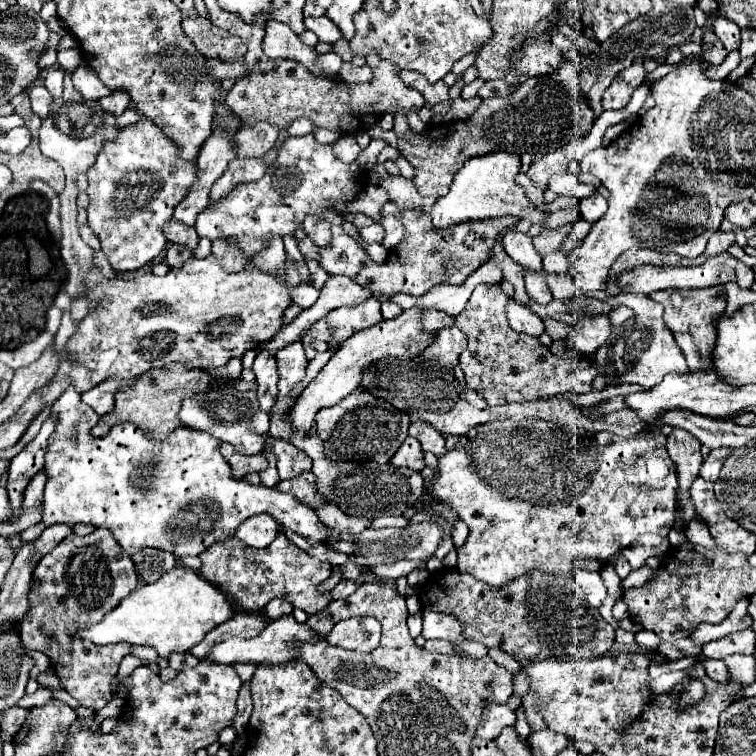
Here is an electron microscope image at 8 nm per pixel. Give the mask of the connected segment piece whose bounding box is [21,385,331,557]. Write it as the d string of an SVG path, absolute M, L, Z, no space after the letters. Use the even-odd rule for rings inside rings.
M69 385L53 403L51 413L59 417L59 423L57 431L53 431L53 435L49 437L49 451L45 455L47 485L43 523L25 529L21 533L23 541L35 541L45 527L55 523L93 523L95 527L107 527L129 555L137 553L143 547L159 547L173 553L175 557L197 557L213 541L233 537L241 521L259 513L271 513L271 517L275 517L281 525L307 537L313 545L331 539L327 531L321 529L321 521L317 519L315 511L309 505L301 505L291 493L233 479L229 475L227 461L219 453L219 441L207 433L179 427L167 439L151 441L141 435L141 429L137 429L133 423L121 423L115 425L105 437L97 439L89 433L89 429L93 427L91 409L81 401L81 393L73 385Z

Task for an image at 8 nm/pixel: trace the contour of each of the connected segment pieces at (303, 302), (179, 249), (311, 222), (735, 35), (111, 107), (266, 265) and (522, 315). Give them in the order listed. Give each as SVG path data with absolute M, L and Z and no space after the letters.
M299 285L299 287L291 289L291 297L293 297L295 305L305 309L305 307L311 307L317 301L319 291L313 285Z
M173 243L173 245L169 245L169 249L165 251L165 255L163 255L163 263L167 265L167 267L179 267L179 265L183 265L183 261L189 261L191 257L195 257L195 253L193 253L193 249L191 247L185 247L185 245L177 245L177 243Z
M321 211L321 215L307 215L305 221L303 221L303 229L305 233L321 247L321 245L327 245L329 239L331 239L331 225L341 225L343 223L343 217L333 213L333 211Z
M717 17L715 25L713 25L713 31L715 31L717 39L723 43L723 47L727 51L739 49L739 45L741 45L741 29L733 21L729 21L725 17Z
M113 93L113 95L109 95L109 97L99 99L99 103L101 103L101 107L103 107L107 113L119 117L119 115L129 107L129 97L127 97L127 93Z
M271 239L263 243L263 249L255 255L253 265L257 265L259 269L273 273L273 275L281 275L283 273L283 259L285 259L285 249L283 249L283 239Z
M513 299L507 305L507 319L511 329L517 333L527 333L531 337L539 337L541 333L545 333L543 321L535 313L531 313L525 305L519 305Z

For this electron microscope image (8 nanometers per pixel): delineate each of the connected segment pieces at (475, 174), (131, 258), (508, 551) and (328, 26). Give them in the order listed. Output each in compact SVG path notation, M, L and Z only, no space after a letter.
M489 153L481 157L469 159L461 171L457 171L455 181L445 197L439 197L433 207L419 207L421 213L427 213L433 229L447 229L451 225L477 221L477 219L491 219L491 217L505 217L515 215L519 219L531 219L533 223L545 221L545 211L537 209L527 197L523 187L515 183L519 175L521 159L511 153Z
M141 115L137 123L131 123L121 129L117 139L107 141L97 155L97 161L87 171L89 177L89 207L87 207L87 225L101 241L101 249L107 255L111 267L115 271L131 271L141 269L155 257L159 257L167 245L163 225L171 219L173 209L189 195L197 179L197 167L191 161L183 161L177 143L167 137L161 127L157 127L149 117Z
M527 417L527 419L519 419L519 421L503 419L503 421L491 421L491 423L473 427L469 433L459 437L459 443L451 451L447 451L445 455L439 455L439 465L437 465L435 477L431 481L431 497L435 501L455 509L457 517L463 519L469 527L467 543L457 549L457 555L459 555L457 571L469 573L475 579L487 583L489 587L499 589L499 587L509 585L517 577L527 575L531 571L541 571L541 573L551 573L551 575L575 575L575 568L577 567L600 572L605 564L604 561L609 561L611 557L621 553L639 535L657 533L657 535L665 537L673 527L671 515L673 515L673 499L677 493L677 479L675 479L673 461L669 461L669 455L665 453L663 445L665 445L665 439L653 441L653 437L649 437L649 431L639 433L633 439L613 437L611 433L609 435L593 435L593 433L585 435L585 429L561 427L561 425L555 425L551 421L541 421L535 417Z
M305 17L305 29L313 31L317 35L319 41L323 43L335 43L337 39L341 39L341 31L337 27L333 27L333 21L329 21L329 17Z

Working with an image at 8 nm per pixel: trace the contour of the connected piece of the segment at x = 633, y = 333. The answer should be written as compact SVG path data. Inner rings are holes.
M619 295L619 297L631 301L631 309L635 309L635 315L629 321L625 321L625 325L613 329L613 333L609 335L609 343L603 343L593 355L593 367L597 369L593 387L605 389L609 385L619 385L619 383L605 383L607 365L613 367L613 379L621 383L639 383L645 389L657 385L665 377L665 373L689 371L683 351L675 345L669 329L665 329L661 305L657 303L653 305L649 299L637 299L635 295Z

